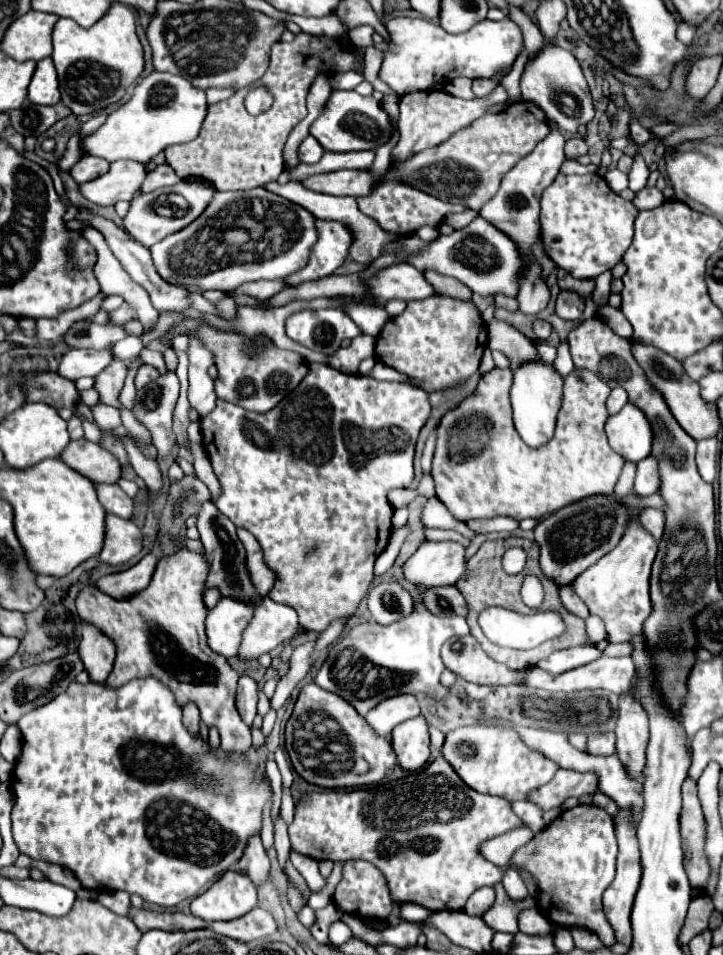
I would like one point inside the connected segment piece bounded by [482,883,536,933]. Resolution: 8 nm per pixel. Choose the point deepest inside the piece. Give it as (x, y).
(502, 917)

